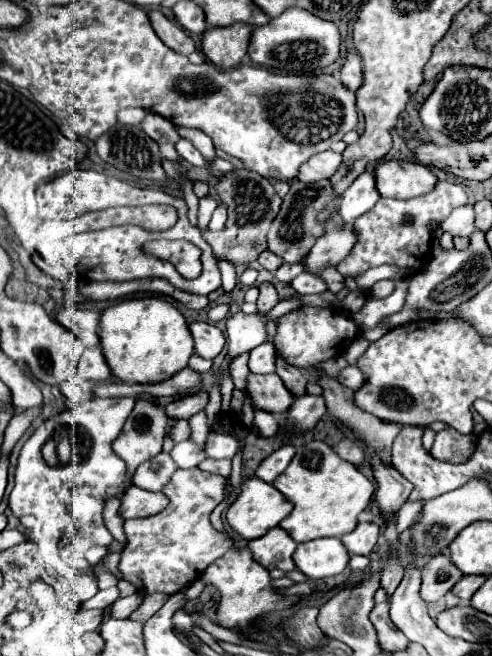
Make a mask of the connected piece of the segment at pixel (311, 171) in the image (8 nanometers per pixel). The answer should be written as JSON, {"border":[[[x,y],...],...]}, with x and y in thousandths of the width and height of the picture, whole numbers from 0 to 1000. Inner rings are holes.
{"border":[[[663,229],[663,232],[642,235],[630,244],[622,244],[610,253],[606,271],[614,277],[646,277],[646,274],[671,271],[683,262],[683,256],[691,253],[691,247],[695,247],[695,235],[683,235],[675,229]]]}

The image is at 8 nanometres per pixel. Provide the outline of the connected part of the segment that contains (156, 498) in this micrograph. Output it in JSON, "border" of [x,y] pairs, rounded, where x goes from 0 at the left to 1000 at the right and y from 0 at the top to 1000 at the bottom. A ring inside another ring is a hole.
{"border":[[[264,741],[248,759],[240,780],[252,793],[260,793],[260,790],[313,787],[329,780],[337,771],[341,771],[341,759],[329,750],[301,750],[301,747]],[[248,780],[268,780],[268,784],[248,784]]]}

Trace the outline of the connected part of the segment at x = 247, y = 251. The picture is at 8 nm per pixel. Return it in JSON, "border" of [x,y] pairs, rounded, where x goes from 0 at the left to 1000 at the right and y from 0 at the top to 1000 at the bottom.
{"border":[[[504,256],[476,259],[476,262],[459,265],[455,271],[447,271],[439,280],[439,290],[443,290],[447,308],[463,311],[463,335],[455,341],[455,351],[447,351],[447,354],[431,354],[427,348],[407,351],[407,354],[415,357],[415,366],[431,375],[439,393],[459,396],[476,405],[500,409],[512,399],[520,399],[524,390],[545,378],[541,357],[545,357],[545,348],[553,345],[553,335],[569,323],[573,302],[557,293],[557,284],[545,271],[537,271],[524,262],[512,262]]]}

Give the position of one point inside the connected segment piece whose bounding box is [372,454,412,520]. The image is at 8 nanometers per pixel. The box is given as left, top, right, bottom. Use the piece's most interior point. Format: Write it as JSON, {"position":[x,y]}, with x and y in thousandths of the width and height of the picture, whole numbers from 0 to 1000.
{"position":[799,747]}

